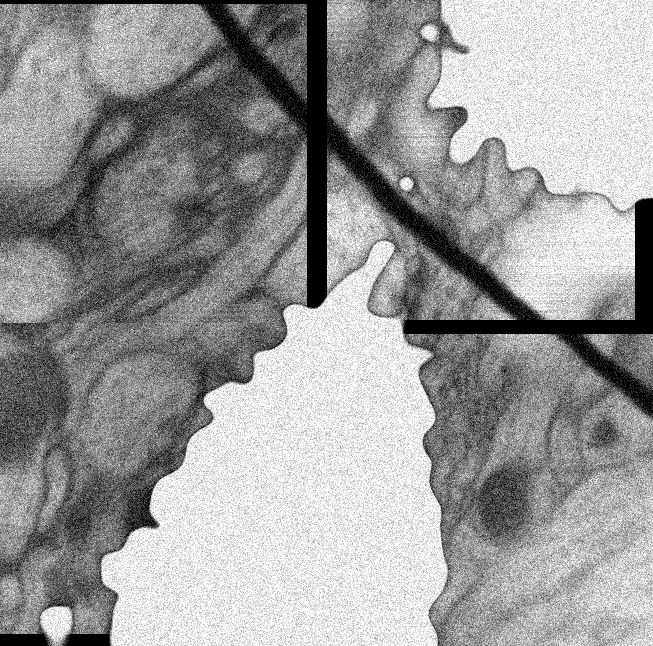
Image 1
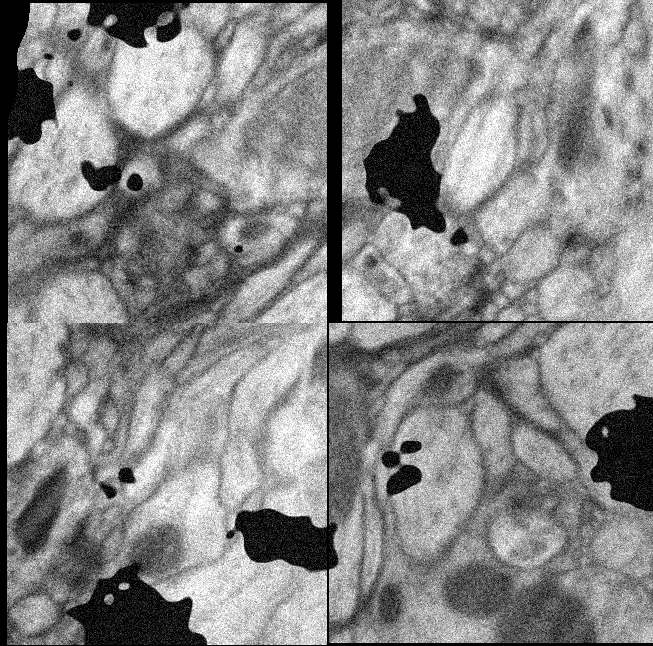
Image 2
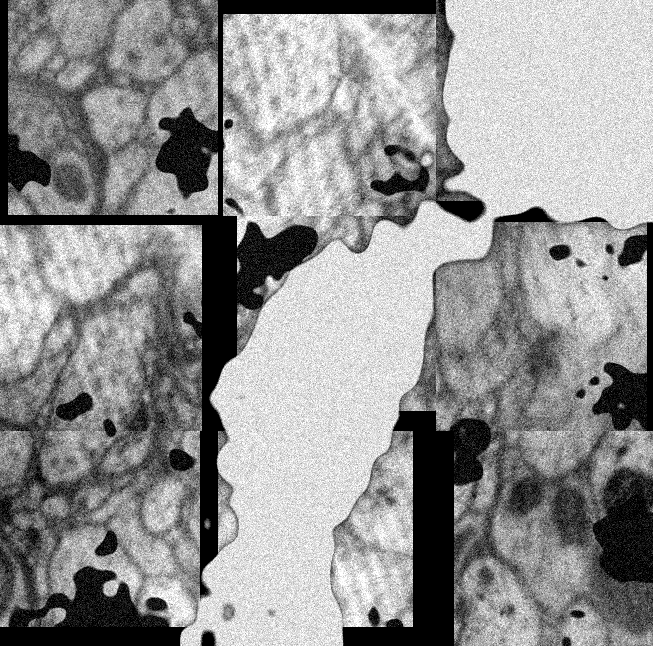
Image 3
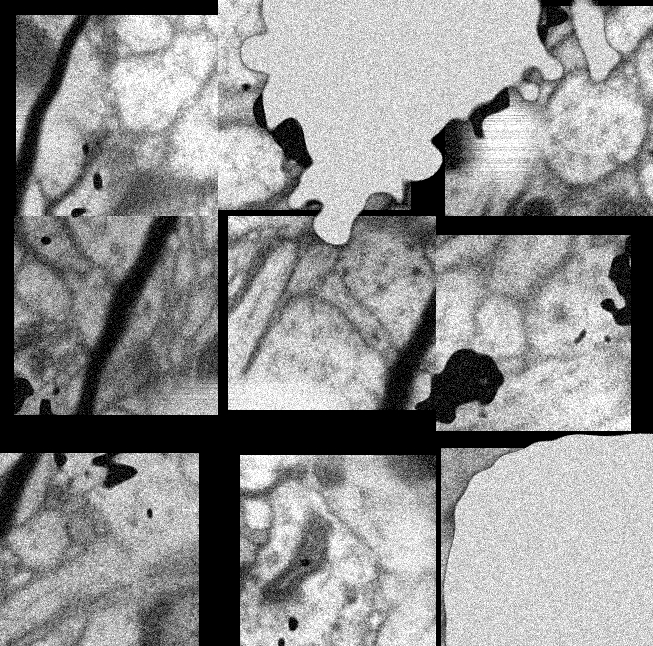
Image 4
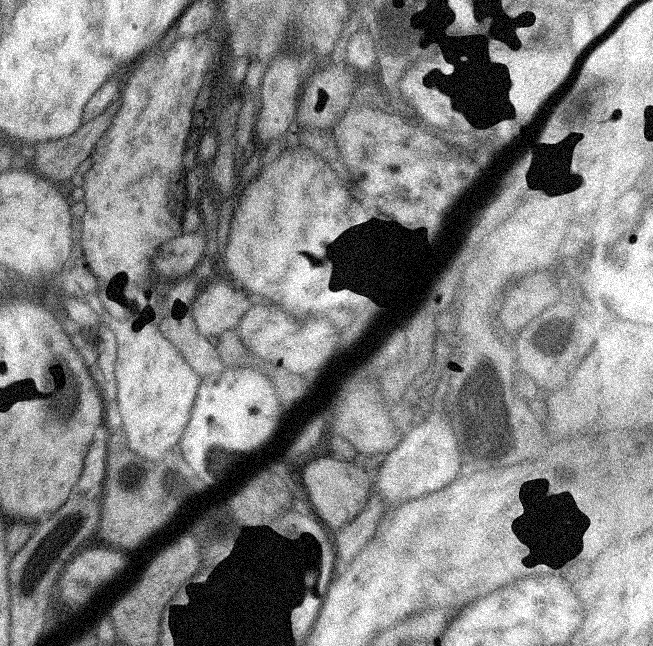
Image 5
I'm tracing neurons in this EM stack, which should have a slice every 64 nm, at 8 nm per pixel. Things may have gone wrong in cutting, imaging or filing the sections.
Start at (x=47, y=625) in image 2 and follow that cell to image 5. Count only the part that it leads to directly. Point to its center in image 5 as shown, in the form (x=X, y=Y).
(x=337, y=488)

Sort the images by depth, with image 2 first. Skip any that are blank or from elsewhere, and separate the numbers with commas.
2, 4, 1, 3, 5

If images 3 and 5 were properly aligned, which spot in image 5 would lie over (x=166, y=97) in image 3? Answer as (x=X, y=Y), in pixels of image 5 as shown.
(x=390, y=473)

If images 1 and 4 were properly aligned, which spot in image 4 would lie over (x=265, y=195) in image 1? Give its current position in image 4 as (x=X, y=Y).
(x=234, y=298)

